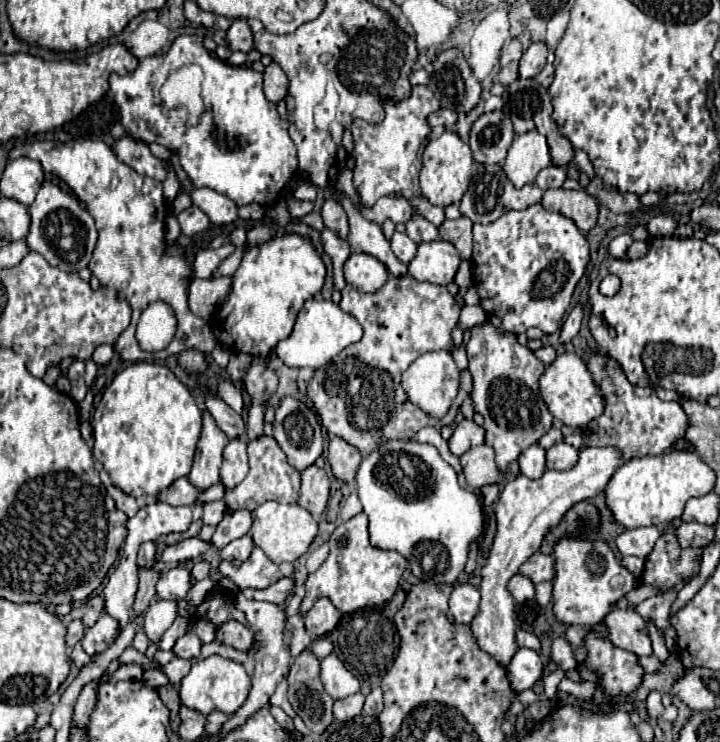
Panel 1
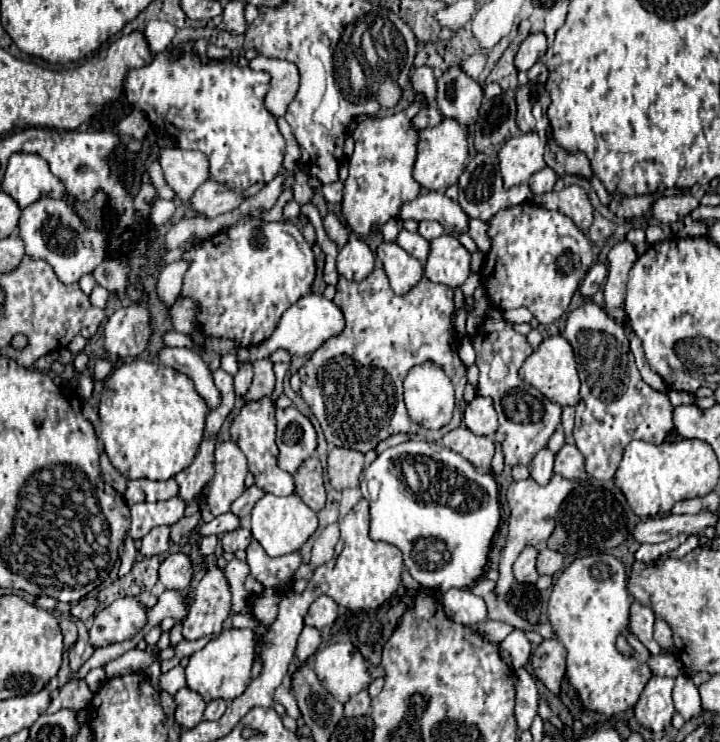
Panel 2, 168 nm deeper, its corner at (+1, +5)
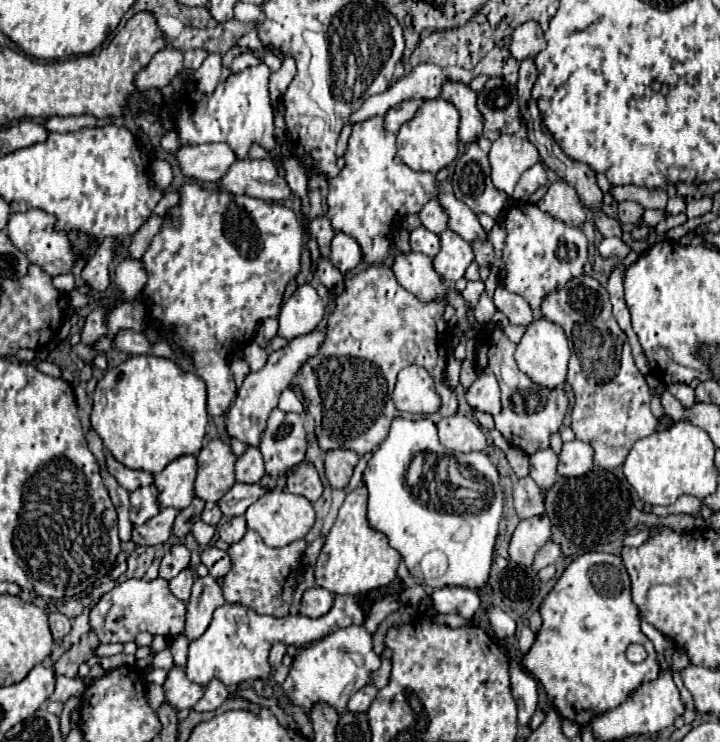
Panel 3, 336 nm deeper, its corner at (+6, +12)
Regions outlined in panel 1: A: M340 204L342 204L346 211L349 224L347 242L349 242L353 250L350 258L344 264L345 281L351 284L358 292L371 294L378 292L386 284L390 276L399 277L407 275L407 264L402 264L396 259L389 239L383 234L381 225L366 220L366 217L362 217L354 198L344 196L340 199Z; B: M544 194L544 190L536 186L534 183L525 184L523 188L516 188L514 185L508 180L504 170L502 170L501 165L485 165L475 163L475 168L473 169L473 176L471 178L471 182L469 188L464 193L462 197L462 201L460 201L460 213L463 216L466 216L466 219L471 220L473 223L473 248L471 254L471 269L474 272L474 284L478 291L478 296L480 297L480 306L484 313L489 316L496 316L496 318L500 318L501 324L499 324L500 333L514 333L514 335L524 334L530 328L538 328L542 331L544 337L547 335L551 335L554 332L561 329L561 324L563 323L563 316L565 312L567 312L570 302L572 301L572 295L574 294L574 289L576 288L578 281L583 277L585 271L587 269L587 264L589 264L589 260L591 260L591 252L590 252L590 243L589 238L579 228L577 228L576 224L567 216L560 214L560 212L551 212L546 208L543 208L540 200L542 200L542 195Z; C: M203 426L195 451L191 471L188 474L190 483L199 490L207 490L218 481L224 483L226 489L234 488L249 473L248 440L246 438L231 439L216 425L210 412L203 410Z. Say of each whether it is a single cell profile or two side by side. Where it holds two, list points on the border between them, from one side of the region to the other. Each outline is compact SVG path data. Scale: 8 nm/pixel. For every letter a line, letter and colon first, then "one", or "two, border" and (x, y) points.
A: two, border (353, 252), (373, 255), (385, 265), (391, 275)
B: two, border (539, 203), (532, 203), (523, 209), (510, 209), (488, 223), (473, 223)
C: two, border (231, 439), (222, 451), (222, 461), (218, 468), (220, 480)

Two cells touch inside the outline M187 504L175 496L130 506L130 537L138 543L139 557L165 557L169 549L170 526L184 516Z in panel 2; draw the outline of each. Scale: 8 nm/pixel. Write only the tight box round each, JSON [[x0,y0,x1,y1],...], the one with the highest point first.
[[130,496,187,543],[138,526,170,557]]

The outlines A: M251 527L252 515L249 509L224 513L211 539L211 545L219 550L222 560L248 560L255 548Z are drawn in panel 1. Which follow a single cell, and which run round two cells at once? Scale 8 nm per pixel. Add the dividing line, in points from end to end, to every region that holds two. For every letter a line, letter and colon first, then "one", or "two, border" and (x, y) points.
A: two, border (250, 533), (248, 532), (230, 541), (219, 550)

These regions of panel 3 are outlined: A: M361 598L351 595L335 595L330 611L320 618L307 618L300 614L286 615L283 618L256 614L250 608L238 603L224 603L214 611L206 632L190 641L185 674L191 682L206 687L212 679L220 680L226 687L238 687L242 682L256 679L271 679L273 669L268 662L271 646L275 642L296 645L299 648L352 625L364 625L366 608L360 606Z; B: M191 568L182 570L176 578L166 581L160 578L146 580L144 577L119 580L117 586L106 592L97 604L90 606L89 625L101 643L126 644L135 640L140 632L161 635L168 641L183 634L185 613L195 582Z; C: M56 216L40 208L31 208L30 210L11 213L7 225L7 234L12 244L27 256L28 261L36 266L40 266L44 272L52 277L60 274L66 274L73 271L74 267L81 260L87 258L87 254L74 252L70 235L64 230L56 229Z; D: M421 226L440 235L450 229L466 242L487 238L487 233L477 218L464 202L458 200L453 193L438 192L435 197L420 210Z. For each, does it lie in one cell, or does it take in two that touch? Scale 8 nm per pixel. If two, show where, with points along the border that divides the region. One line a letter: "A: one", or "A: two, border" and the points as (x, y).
A: one
B: two, border (168, 581), (167, 587), (186, 603)
C: one
D: two, border (436, 197), (436, 201), (447, 217), (448, 228)

